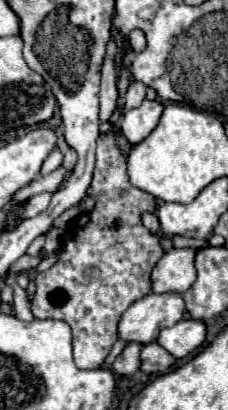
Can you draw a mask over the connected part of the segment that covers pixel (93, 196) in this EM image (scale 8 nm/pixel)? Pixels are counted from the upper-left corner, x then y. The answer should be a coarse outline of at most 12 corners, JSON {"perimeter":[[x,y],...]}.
{"perimeter":[[110,123],[32,313],[98,369],[164,255]]}

